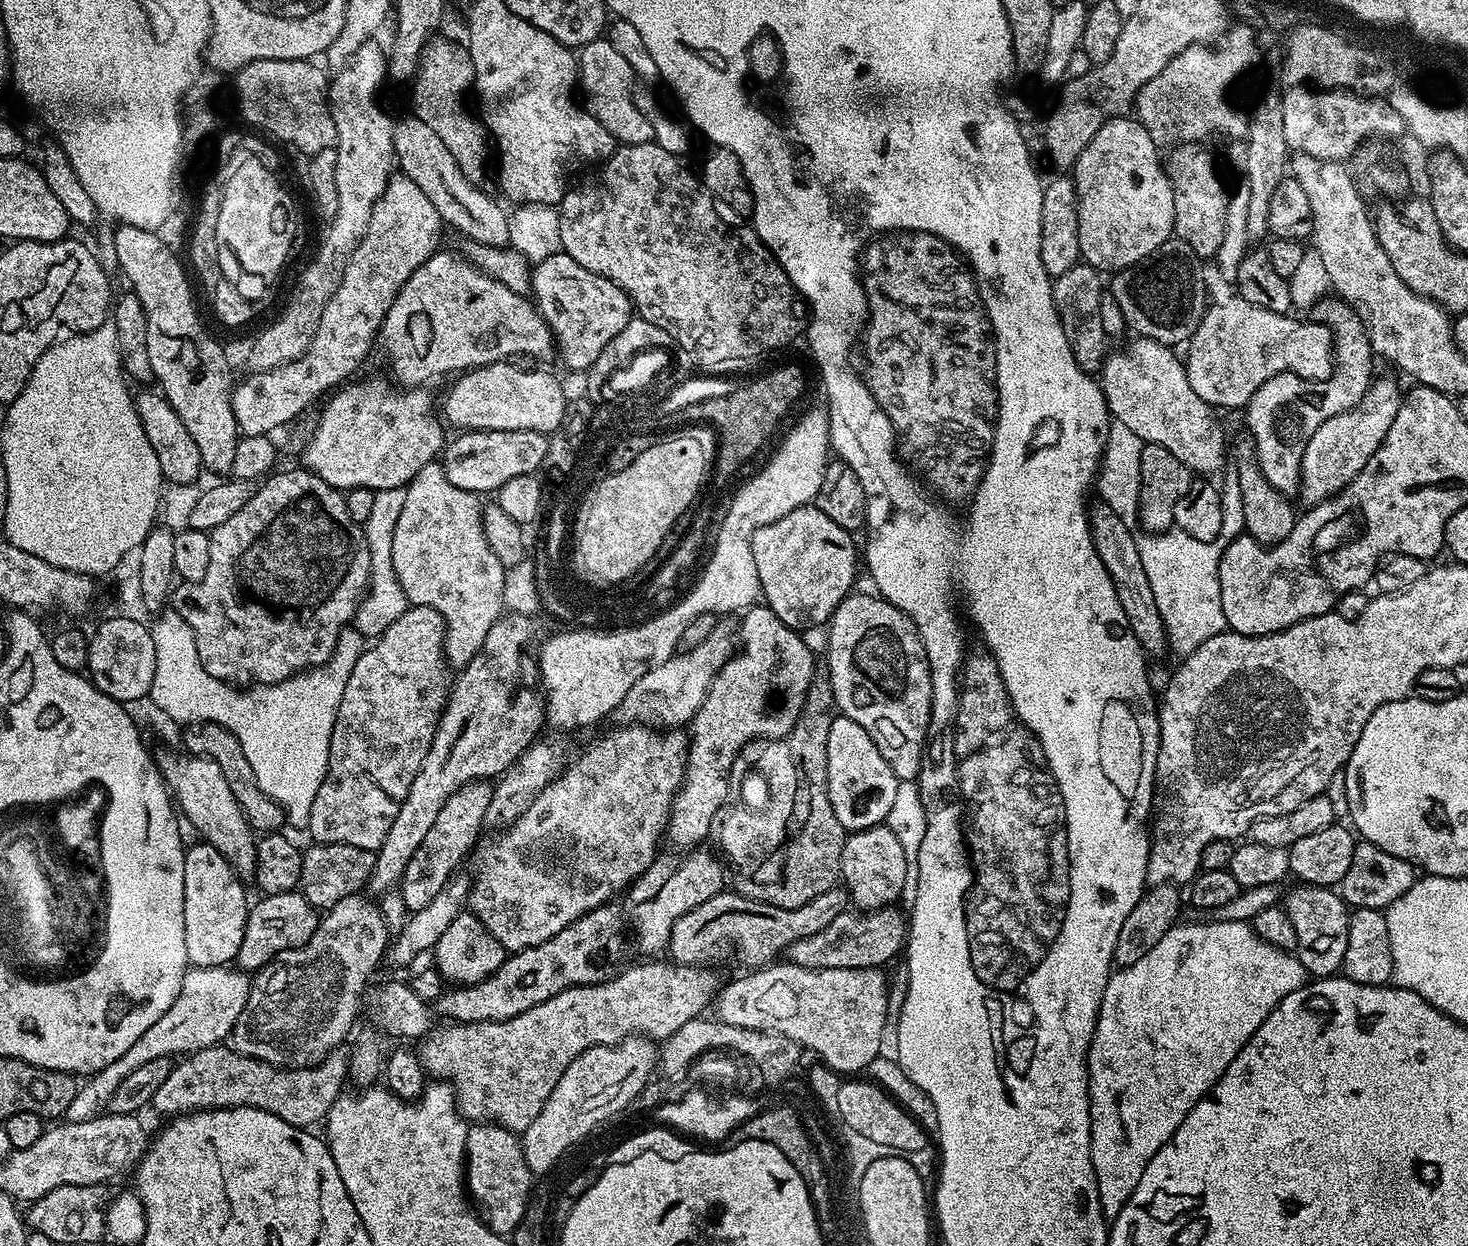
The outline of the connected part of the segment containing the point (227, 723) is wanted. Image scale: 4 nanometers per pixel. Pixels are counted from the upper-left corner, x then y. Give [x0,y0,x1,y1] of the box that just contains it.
[150,610,365,829]

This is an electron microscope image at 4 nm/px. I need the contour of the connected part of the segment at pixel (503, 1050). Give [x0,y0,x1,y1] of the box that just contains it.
[418,958,718,1134]

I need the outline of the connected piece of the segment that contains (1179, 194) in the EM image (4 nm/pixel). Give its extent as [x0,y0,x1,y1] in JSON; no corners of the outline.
[1167,146,1229,258]

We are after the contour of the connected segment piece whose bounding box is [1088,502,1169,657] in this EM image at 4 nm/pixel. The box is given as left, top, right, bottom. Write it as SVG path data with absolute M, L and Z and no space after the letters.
M1103 502L1089 507L1088 521L1098 558L1102 558L1102 566L1106 566L1106 574L1110 574L1114 582L1114 594L1118 594L1118 603L1122 605L1122 614L1126 614L1126 622L1130 622L1130 630L1134 630L1134 638L1138 638L1142 650L1149 657L1167 653L1168 637L1164 635L1162 616L1154 602L1154 590L1150 590L1150 578L1146 578L1146 569L1142 566L1142 554L1138 554L1137 533L1132 533L1133 529Z

